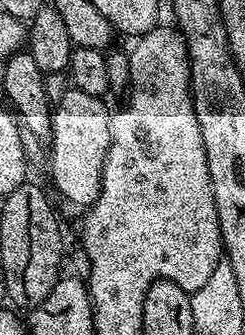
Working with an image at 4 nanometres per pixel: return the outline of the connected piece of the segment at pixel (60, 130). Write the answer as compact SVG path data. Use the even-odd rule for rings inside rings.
M70 87L52 111L52 181L70 204L79 207L94 204L102 191L102 167L112 138L112 113L104 103Z

